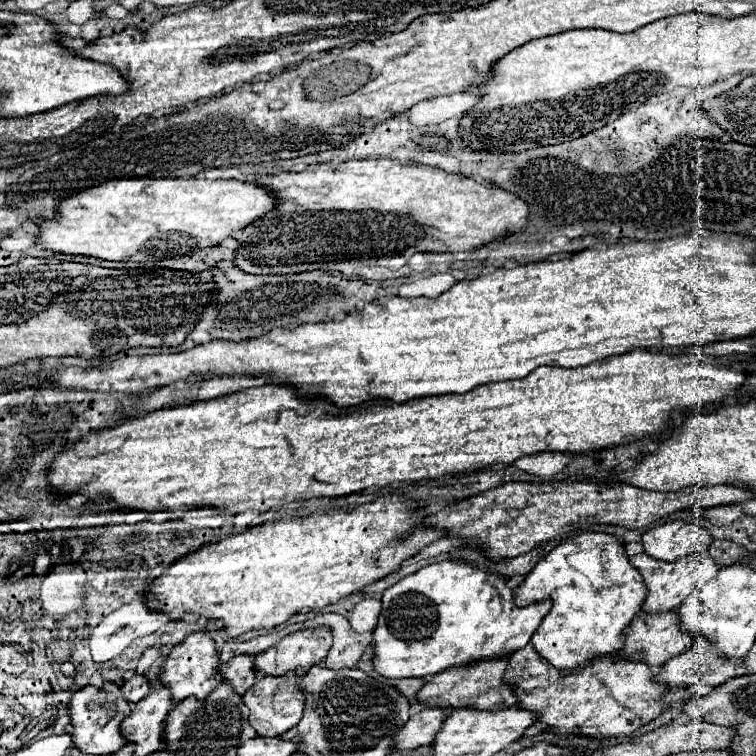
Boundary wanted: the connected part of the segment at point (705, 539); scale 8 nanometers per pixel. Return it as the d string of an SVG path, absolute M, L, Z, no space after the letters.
M675 519L647 529L641 535L643 551L661 561L675 561L689 553L707 553L713 537L711 533L687 519Z

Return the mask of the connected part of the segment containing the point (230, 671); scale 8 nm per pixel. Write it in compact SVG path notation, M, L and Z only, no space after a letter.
M237 655L231 661L221 665L221 675L229 681L229 685L243 695L257 679L255 671L255 655Z

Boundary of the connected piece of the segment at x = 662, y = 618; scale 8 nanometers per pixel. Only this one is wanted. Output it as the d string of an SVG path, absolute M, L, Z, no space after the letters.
M641 611L633 619L629 629L625 631L625 645L619 651L619 655L621 657L631 657L631 659L633 657L643 659L643 661L647 661L649 667L661 667L671 657L675 657L677 653L687 651L693 645L693 641L695 641L695 637L681 629L677 611L663 611L663 613L645 613L645 611Z

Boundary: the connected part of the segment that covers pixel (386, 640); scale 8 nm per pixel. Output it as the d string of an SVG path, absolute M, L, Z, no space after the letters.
M461 559L431 563L385 589L381 615L373 633L375 671L383 677L427 677L453 665L511 655L515 649L521 649L531 641L531 635L549 609L551 599L519 607L515 603L515 589L509 587L505 575L477 569Z

